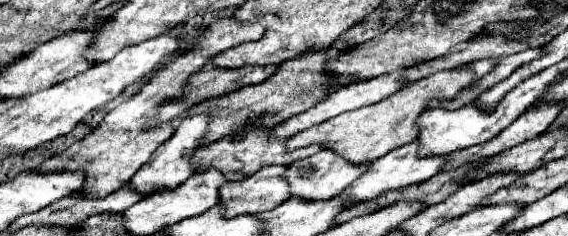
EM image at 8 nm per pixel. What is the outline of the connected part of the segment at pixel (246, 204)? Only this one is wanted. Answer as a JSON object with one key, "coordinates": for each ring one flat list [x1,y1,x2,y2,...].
{"coordinates":[[280,166,262,168,248,180,240,180,236,184,220,184,218,192,220,206,224,208,224,218,272,210,288,200,288,182,282,176,284,170,286,168]]}

